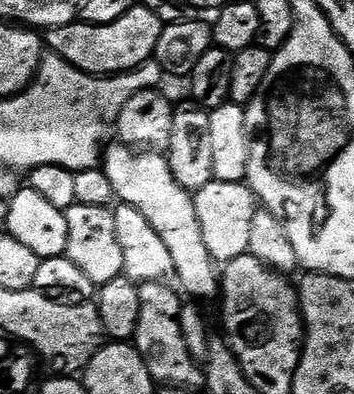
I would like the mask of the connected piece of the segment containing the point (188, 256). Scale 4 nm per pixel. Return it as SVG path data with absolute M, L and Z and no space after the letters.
M126 144L116 145L106 147L101 170L107 173L107 182L115 189L118 201L137 208L137 212L153 224L161 240L165 240L165 248L169 248L169 256L173 256L174 277L179 278L178 289L184 295L211 298L215 294L216 297L221 290L221 274L215 257L209 248L205 248L205 236L201 236L201 220L197 220L192 191L179 183L179 177L171 171L162 153L140 152Z

